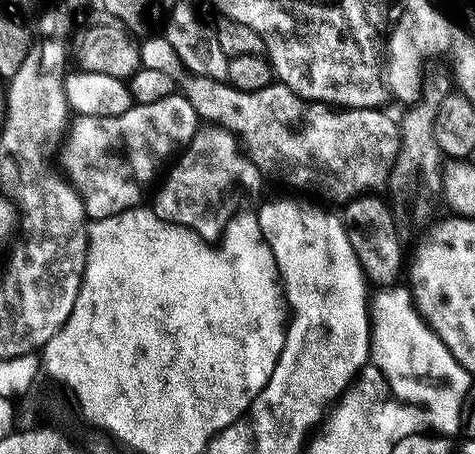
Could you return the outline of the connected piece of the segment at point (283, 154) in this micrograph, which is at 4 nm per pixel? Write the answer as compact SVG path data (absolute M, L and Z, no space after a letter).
M161 34L145 42L143 40L139 47L142 67L170 75L174 85L195 110L198 119L235 137L244 157L264 179L266 177L297 190L313 192L331 202L339 203L339 206L358 196L371 194L380 191L381 187L386 187L392 175L394 160L401 149L401 129L400 123L385 114L382 109L334 110L324 105L308 104L280 82L273 82L257 91L243 92L227 82L203 78L186 71L171 44Z

